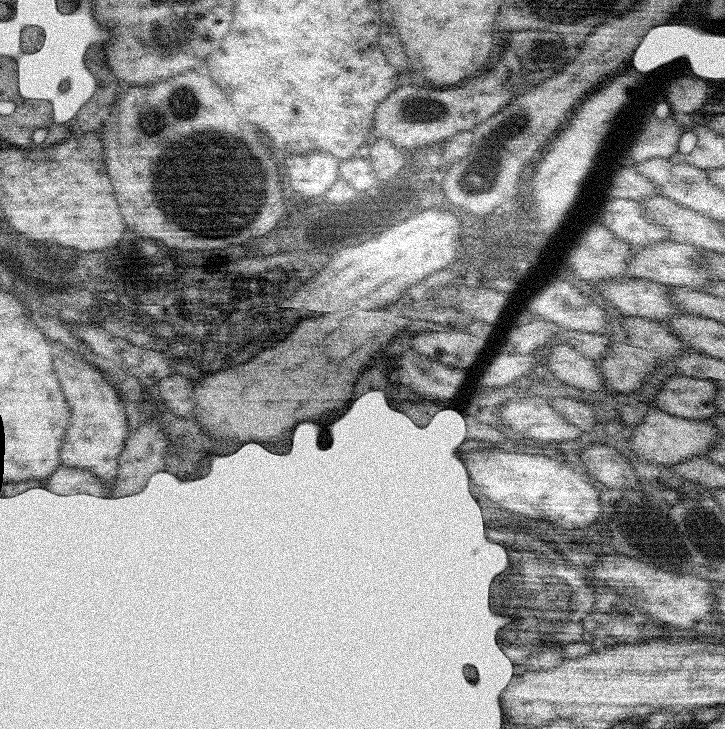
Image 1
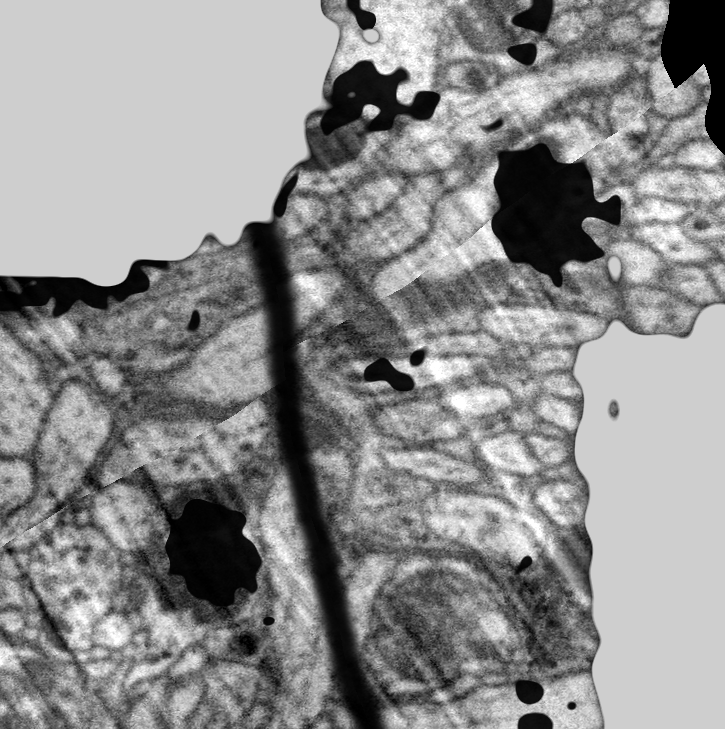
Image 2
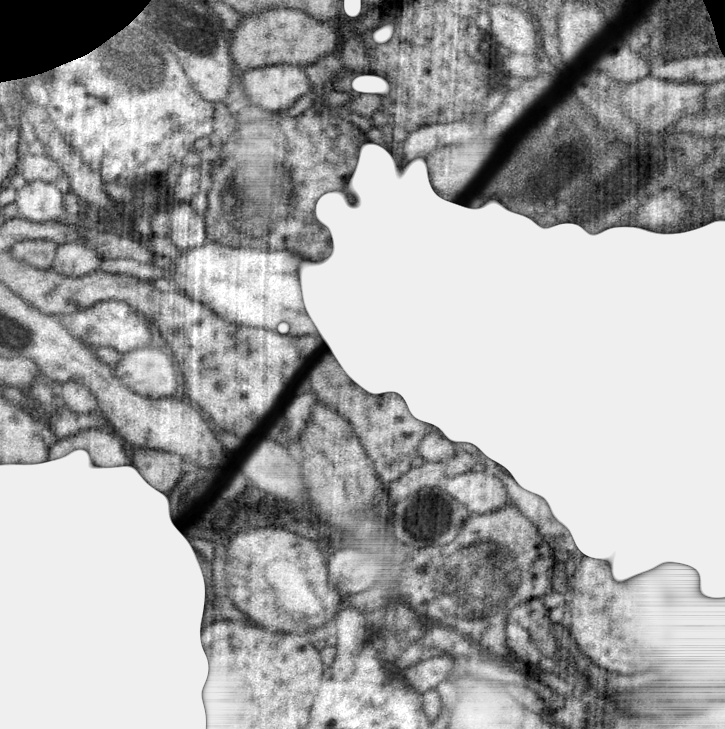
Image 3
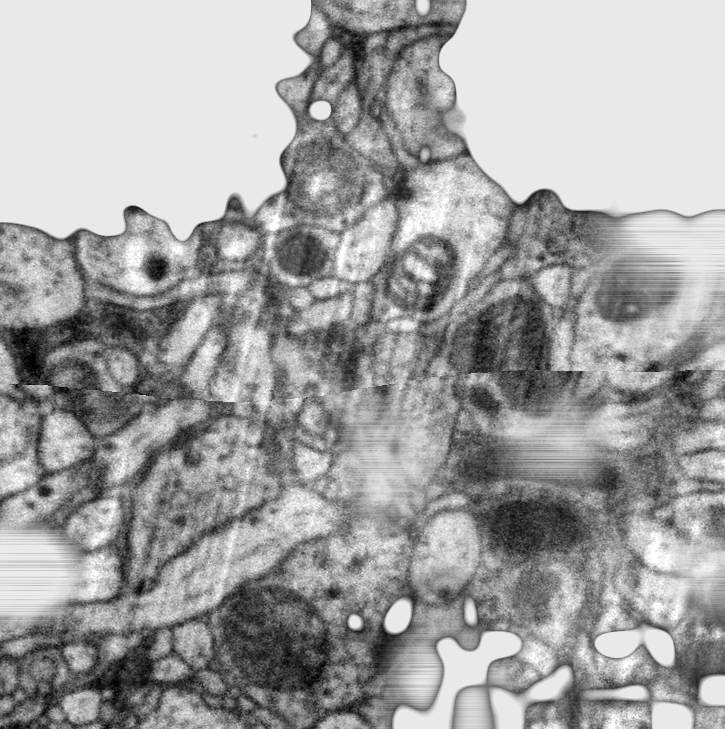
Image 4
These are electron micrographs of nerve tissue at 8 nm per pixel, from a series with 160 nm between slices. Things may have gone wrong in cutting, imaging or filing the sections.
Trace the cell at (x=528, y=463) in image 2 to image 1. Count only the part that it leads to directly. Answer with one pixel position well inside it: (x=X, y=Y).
(x=533, y=418)

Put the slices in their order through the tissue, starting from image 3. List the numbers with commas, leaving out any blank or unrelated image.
3, 4, 2, 1

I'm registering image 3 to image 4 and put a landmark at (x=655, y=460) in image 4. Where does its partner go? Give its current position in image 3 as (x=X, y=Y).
(x=651, y=204)

